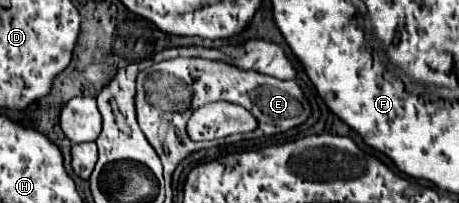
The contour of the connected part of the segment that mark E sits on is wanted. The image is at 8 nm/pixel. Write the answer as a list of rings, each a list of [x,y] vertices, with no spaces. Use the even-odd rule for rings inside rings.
[[[176,57],[176,59],[168,59],[168,61],[160,61],[144,71],[140,71],[138,75],[138,95],[136,95],[136,113],[138,113],[138,123],[140,129],[144,131],[146,139],[150,141],[150,145],[156,149],[158,157],[162,159],[164,165],[164,175],[170,177],[174,167],[192,151],[202,149],[204,143],[192,141],[188,137],[186,125],[188,119],[192,117],[192,111],[196,111],[198,107],[204,107],[208,103],[214,101],[228,101],[228,103],[236,103],[244,109],[248,109],[254,119],[258,121],[258,127],[248,135],[248,137],[262,137],[262,135],[274,135],[274,133],[284,133],[296,125],[300,125],[308,115],[308,101],[304,99],[300,87],[296,85],[296,81],[280,81],[274,79],[270,75],[258,73],[258,71],[246,71],[246,69],[238,69],[236,65],[230,65],[226,61],[212,61],[212,59],[186,59],[186,57]]]

